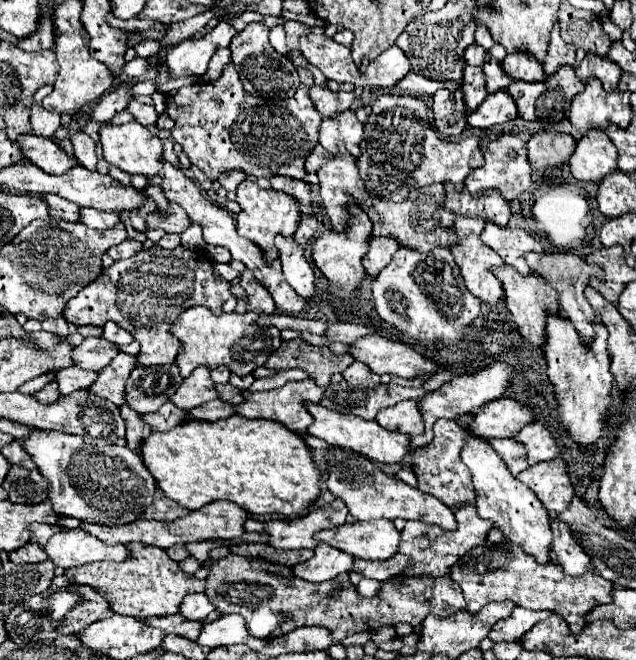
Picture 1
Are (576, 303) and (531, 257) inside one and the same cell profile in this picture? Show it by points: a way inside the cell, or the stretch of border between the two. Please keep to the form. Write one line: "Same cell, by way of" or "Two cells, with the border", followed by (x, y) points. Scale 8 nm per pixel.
Same cell, by way of (559, 277)

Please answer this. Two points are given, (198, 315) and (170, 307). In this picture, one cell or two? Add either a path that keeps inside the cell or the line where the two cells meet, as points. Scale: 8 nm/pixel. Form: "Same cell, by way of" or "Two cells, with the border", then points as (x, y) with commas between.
Two cells, with the border (180, 339), (170, 332), (170, 326), (180, 316), (183, 309), (190, 309), (192, 306), (207, 306), (217, 315), (221, 314), (224, 310)

